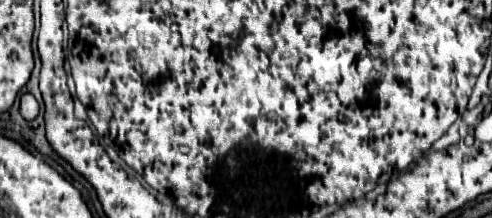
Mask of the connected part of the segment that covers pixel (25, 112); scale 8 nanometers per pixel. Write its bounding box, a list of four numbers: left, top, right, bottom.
[20,94,38,120]

